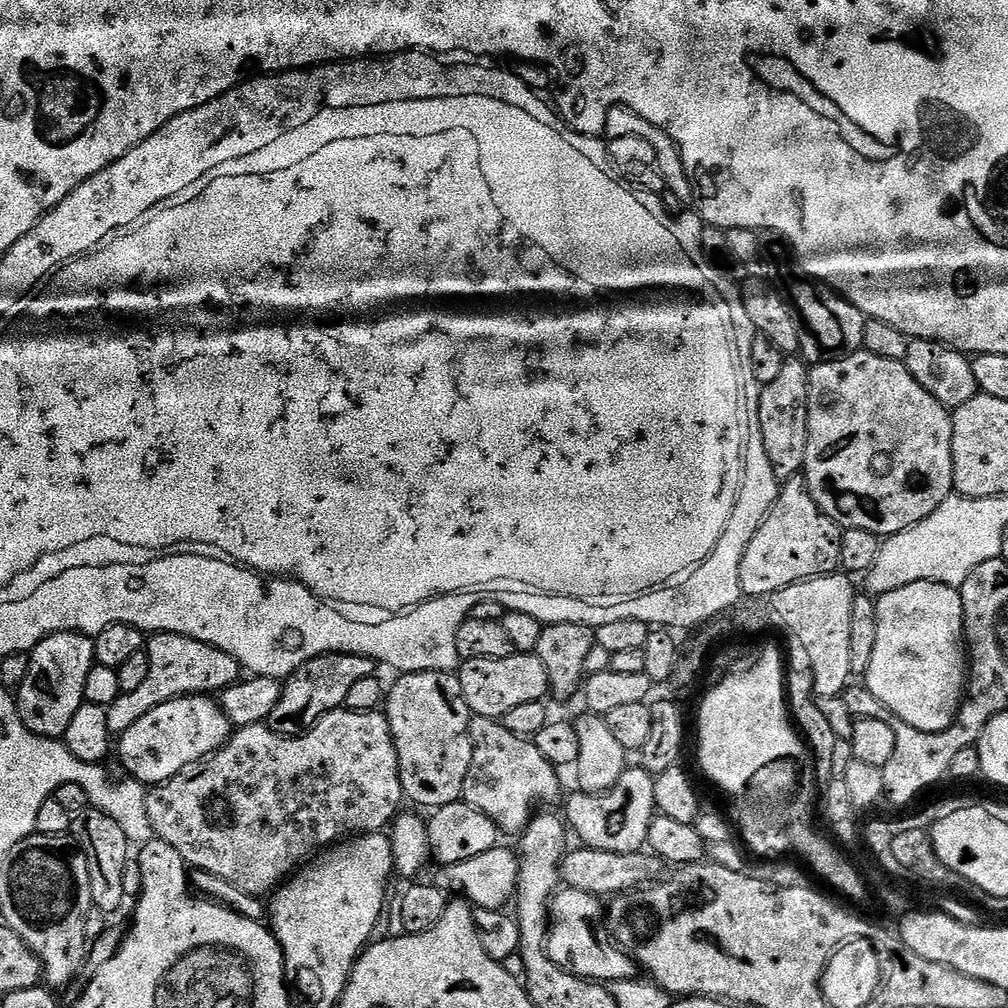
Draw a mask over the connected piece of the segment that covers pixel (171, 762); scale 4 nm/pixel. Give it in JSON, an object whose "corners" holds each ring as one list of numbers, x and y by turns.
{"corners":[[211,695,180,696,177,700,154,706,150,714,142,714,130,730,119,737,120,760,129,777,145,786,164,784,186,766,204,760,222,747,234,727,219,703]]}

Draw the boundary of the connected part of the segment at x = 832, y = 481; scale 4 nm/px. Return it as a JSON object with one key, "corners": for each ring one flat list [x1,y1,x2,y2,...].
{"corners":[[858,351,849,356,841,356,839,360,826,360,822,364,813,364,808,370,808,441,806,442,808,459,802,475,808,484,810,494,822,510,822,514,829,516,841,529,870,530,870,534,887,538,898,534,902,530,910,530,922,518,930,518,946,498,953,495,952,479,954,466,952,465,952,412,928,393,910,374,910,370,902,360,878,358,878,354]]}

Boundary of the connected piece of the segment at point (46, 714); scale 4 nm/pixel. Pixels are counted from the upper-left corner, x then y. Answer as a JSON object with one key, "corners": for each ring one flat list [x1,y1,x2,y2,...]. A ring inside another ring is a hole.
{"corners":[[59,632,47,636,32,649,28,656,28,673,15,693,14,699,22,722,34,734,53,738,63,737,66,726,70,726,70,718,74,718,74,714,78,714,78,710,84,705,86,674,90,674,92,665,96,663,92,641,93,637,83,636,81,632]]}

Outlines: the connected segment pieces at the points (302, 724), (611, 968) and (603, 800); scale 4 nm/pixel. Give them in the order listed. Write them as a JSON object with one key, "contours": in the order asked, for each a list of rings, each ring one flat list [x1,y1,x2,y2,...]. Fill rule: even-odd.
{"contours":[[[327,652,324,656,310,658,283,681,281,696,266,723,272,731,283,736,301,736,323,716,344,705,346,694,350,694,350,686,354,686,354,682,375,676,377,672,376,661,365,656]],[[564,886,551,897,550,900,550,923,548,925,548,937,544,941,544,950,552,961,565,972,573,972,584,980,593,982,631,981,638,972,638,965,631,956,625,954,619,947,611,943,603,944,600,941,600,924,602,928,602,912,600,916,601,897,591,896,582,890]],[[629,766,610,790,573,791,563,812,567,827,574,833,575,839,576,836,580,839,577,841,583,847,614,854,639,852,647,845,650,822,658,812,654,798,655,785,655,779,645,768]]]}

